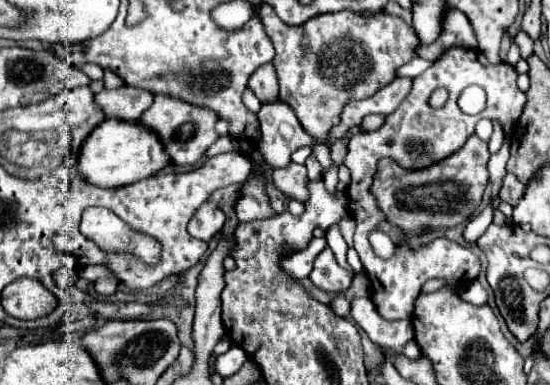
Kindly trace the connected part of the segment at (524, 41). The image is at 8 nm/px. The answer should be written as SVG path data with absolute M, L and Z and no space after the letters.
M518 33L518 35L516 35L516 43L520 45L522 59L528 59L528 57L532 55L532 45L534 45L534 41L532 41L526 33Z

